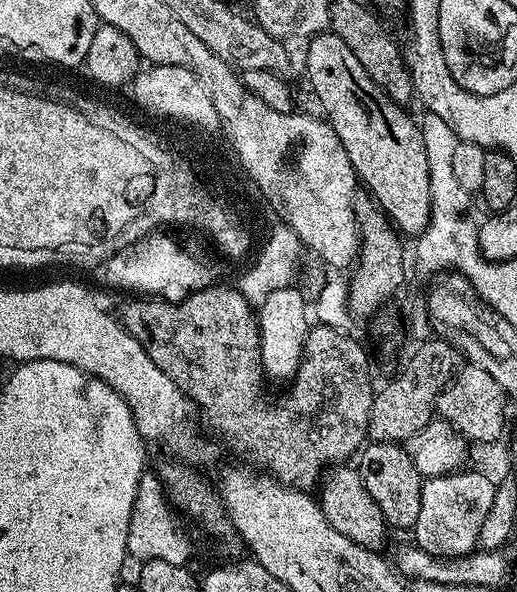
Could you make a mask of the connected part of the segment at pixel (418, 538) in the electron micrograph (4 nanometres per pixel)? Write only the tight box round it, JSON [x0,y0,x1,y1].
[411,470,496,558]

